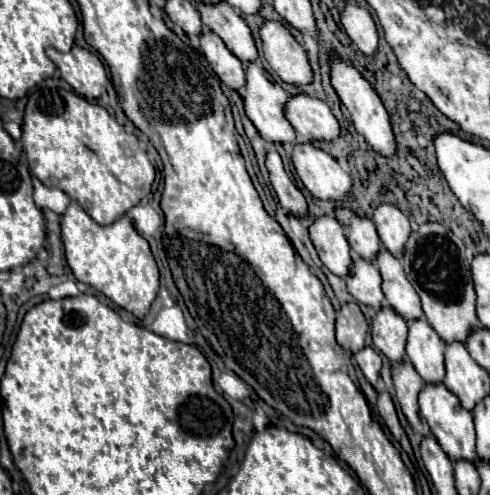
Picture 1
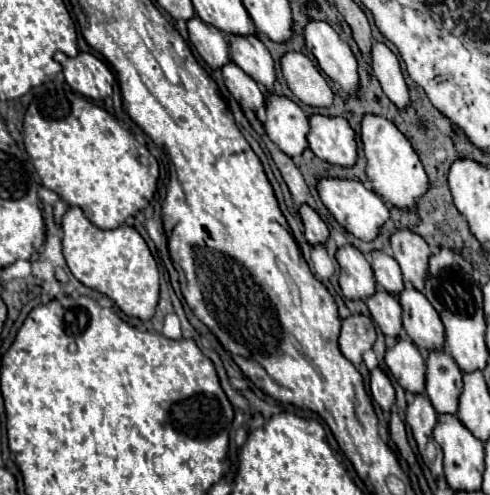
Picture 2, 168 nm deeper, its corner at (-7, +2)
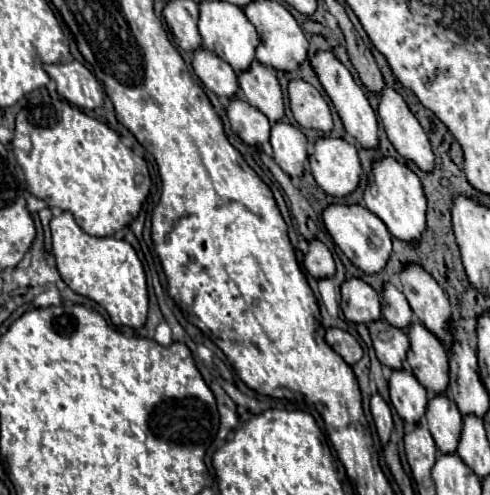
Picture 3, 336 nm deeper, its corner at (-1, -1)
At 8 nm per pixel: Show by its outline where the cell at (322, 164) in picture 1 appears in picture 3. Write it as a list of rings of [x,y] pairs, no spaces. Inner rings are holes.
[[[327,205],[323,209],[323,223],[333,237],[333,241],[341,247],[341,251],[365,273],[379,273],[389,255],[391,255],[391,235],[385,223],[377,219],[367,207],[361,205]]]

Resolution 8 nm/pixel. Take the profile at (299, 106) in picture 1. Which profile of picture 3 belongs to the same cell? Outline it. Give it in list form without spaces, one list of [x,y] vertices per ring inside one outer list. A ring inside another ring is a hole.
[[[341,137],[315,139],[309,167],[317,185],[333,197],[345,197],[355,191],[361,175],[355,145]]]

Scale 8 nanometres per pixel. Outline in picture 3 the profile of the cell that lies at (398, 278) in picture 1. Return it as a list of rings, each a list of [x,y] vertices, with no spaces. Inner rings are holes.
[[[413,323],[407,331],[409,337],[409,355],[407,365],[419,379],[419,383],[431,393],[443,393],[449,383],[449,365],[447,351],[437,343],[437,335],[425,331],[421,323]]]

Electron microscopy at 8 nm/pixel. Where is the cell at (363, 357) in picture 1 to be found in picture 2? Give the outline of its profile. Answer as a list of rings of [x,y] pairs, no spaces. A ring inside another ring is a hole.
[[[375,368],[371,372],[371,396],[381,406],[383,412],[389,412],[395,402],[395,390],[391,386],[391,380],[381,368]]]

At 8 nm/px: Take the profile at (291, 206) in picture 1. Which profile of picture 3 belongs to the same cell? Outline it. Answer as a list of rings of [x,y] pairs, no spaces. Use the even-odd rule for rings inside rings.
[[[311,239],[309,241],[309,249],[305,253],[303,265],[317,279],[319,277],[331,277],[335,273],[335,263],[333,263],[331,251],[319,239]]]

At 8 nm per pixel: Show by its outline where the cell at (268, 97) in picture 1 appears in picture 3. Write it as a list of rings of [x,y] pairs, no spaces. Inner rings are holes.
[[[289,121],[271,125],[273,159],[287,175],[301,175],[307,163],[307,139]]]

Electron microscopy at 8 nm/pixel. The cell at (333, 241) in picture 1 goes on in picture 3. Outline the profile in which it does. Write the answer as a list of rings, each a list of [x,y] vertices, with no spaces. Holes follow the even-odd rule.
[[[351,277],[341,285],[341,309],[347,321],[371,323],[381,317],[381,299],[363,279]]]

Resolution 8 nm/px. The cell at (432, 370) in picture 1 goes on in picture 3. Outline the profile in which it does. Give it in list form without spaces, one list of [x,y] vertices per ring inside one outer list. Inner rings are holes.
[[[431,395],[427,401],[425,423],[437,443],[441,453],[451,453],[457,449],[457,441],[461,435],[461,413],[449,395]]]

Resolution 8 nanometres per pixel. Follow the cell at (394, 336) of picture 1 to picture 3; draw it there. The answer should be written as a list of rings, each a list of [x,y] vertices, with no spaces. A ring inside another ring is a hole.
[[[401,367],[401,371],[391,371],[389,377],[389,391],[391,403],[401,419],[407,423],[417,423],[425,415],[427,405],[427,391],[417,383],[417,377],[409,367]]]

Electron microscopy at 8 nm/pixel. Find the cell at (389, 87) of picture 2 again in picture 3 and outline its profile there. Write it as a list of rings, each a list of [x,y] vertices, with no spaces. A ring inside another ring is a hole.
[[[385,87],[379,95],[379,117],[395,149],[405,159],[417,163],[419,169],[431,171],[435,157],[427,133],[421,129],[419,121],[409,111],[405,99],[393,87]]]

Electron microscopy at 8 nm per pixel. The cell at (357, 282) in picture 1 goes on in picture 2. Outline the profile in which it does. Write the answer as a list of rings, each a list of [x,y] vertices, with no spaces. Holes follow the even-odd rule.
[[[375,292],[371,300],[367,300],[371,318],[379,324],[381,332],[387,338],[399,338],[403,332],[403,322],[401,322],[401,306],[395,296],[387,296],[387,292]]]

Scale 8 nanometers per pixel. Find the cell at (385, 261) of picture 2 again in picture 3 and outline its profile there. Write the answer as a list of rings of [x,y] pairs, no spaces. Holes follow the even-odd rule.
[[[383,283],[383,305],[381,305],[381,315],[387,319],[391,325],[399,329],[407,329],[413,321],[413,311],[405,299],[405,295],[393,285],[393,283]]]

